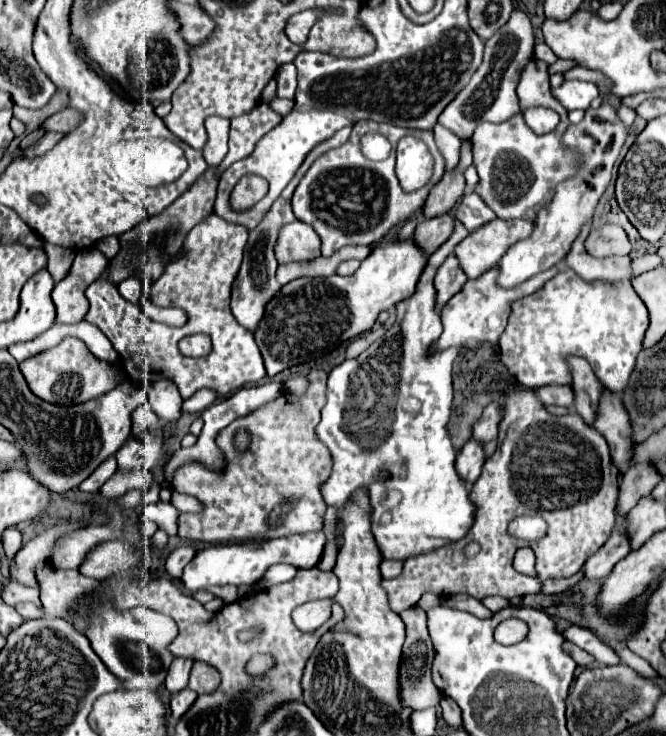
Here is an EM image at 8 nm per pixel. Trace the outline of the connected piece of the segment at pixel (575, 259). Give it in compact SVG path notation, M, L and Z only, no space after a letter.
M590 221L582 227L580 235L572 243L570 253L566 255L566 265L574 269L584 281L606 281L606 283L616 283L616 281L632 281L632 259L630 257L604 257L596 259L586 253L584 241L590 233Z

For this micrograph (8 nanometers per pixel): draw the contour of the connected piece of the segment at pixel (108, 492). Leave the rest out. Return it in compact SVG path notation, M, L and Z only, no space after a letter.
M150 469L144 471L116 471L116 475L112 475L112 479L102 487L102 495L106 497L120 497L124 495L128 489L148 489L150 487Z

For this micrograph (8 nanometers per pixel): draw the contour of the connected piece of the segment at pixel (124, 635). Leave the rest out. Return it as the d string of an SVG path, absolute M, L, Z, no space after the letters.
M112 603L94 605L90 619L92 623L86 631L86 637L94 653L122 681L122 687L126 691L136 691L136 689L158 691L174 659L172 653L166 651L166 645L178 635L176 623L166 615L156 613L148 607L134 607L122 613L122 611L116 611Z

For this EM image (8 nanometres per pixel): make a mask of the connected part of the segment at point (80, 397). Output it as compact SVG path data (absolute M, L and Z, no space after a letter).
M64 337L56 347L22 361L20 371L26 377L32 393L56 405L74 405L96 399L124 381L124 375L118 367L94 357L86 343L78 337Z

